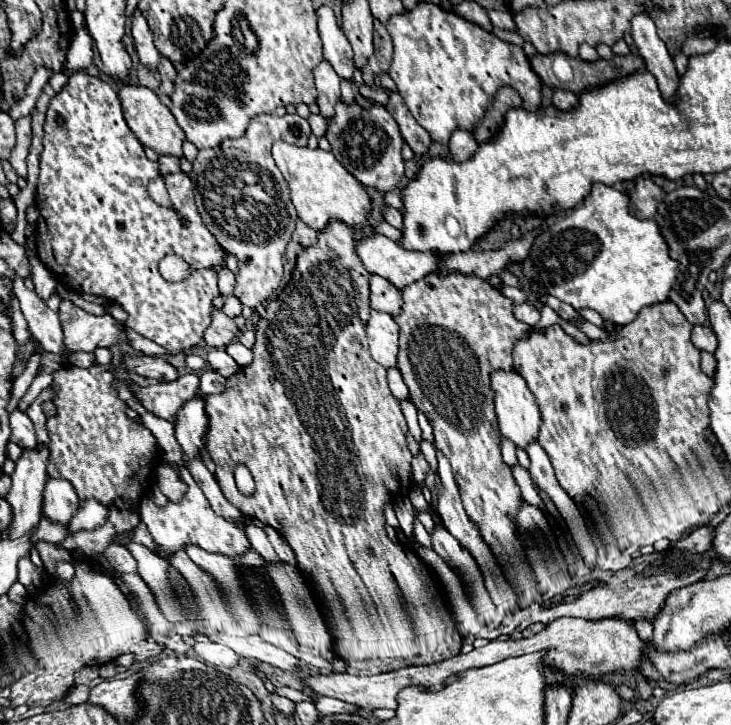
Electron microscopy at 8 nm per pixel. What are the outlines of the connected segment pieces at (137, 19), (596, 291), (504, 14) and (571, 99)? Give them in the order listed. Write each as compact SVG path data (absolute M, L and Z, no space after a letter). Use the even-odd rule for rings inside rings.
M136 9L132 15L132 37L134 37L134 45L136 45L140 61L144 65L148 65L150 69L156 69L160 63L160 53L156 51L152 31L150 31L148 21L144 19L144 13L140 9Z
M592 185L584 201L572 213L560 215L554 225L548 225L532 245L528 259L520 265L524 285L534 295L554 295L574 309L594 309L604 321L614 325L632 323L644 307L668 301L668 291L676 281L678 263L670 259L668 245L664 243L658 225L652 219L640 221L628 213L628 197L608 185Z
M486 9L490 21L494 27L500 27L500 29L508 29L508 31L514 31L514 21L512 21L512 13L510 11L496 11L496 9Z
M556 89L554 91L554 99L552 103L560 109L560 111L568 111L572 107L578 105L578 95L574 95L572 91L564 91L564 89Z

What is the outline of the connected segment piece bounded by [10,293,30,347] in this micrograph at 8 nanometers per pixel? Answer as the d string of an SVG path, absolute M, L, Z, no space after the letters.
M12 293L12 303L10 303L10 307L12 307L12 321L14 321L14 337L16 337L16 341L20 343L20 347L26 347L28 345L28 341L30 341L30 331L28 331L28 323L26 323L26 319L24 319L24 315L22 315L22 311L20 311L20 301L18 301L18 297Z

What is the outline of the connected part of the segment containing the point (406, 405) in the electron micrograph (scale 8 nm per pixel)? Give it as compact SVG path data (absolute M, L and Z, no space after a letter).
M402 400L400 401L402 412L406 418L406 422L409 428L409 432L415 439L418 439L418 443L420 443L422 439L422 431L418 424L418 417L417 417L417 409L413 403L409 400Z

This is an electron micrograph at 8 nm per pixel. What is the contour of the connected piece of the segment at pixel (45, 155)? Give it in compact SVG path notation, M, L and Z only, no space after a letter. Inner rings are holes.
M74 73L68 77L68 83L62 87L62 91L58 95L52 97L50 105L48 105L48 113L46 113L46 125L44 125L44 151L42 151L42 173L38 177L38 187L36 187L36 197L34 197L34 203L40 211L40 217L38 217L38 225L36 225L36 249L38 249L38 257L44 261L44 265L48 267L50 273L54 273L50 269L50 263L70 263L70 289L76 291L76 293L90 293L90 295L96 295L96 297L104 297L108 303L118 303L126 313L126 325L130 329L134 329L136 333L144 335L146 339L152 339L154 343L162 345L170 355L178 355L178 353L190 353L200 341L202 341L202 335L204 335L204 329L210 325L210 313L214 309L214 303L212 299L218 295L218 285L216 285L216 273L210 269L212 265L224 265L224 259L222 259L222 247L216 243L214 235L204 227L202 219L200 219L200 213L194 205L194 187L192 187L192 181L190 177L184 173L184 171L178 171L178 173L168 173L168 175L162 175L160 173L160 167L156 161L150 161L144 153L144 147L142 143L136 139L136 135L132 135L130 127L126 125L124 117L122 117L122 107L120 107L120 99L116 95L116 89L114 85L110 83L104 83L102 79L98 77L92 77L88 73ZM156 177L164 177L164 183L166 183L166 189L168 189L168 195L170 195L170 203L172 207L162 207L158 205L156 201L152 201L150 193L148 193L148 183ZM180 217L188 219L186 225L182 225ZM168 253L176 253L180 255L184 261L188 261L196 271L184 279L182 283L168 283L162 279L160 271L158 271L158 263L164 255Z

